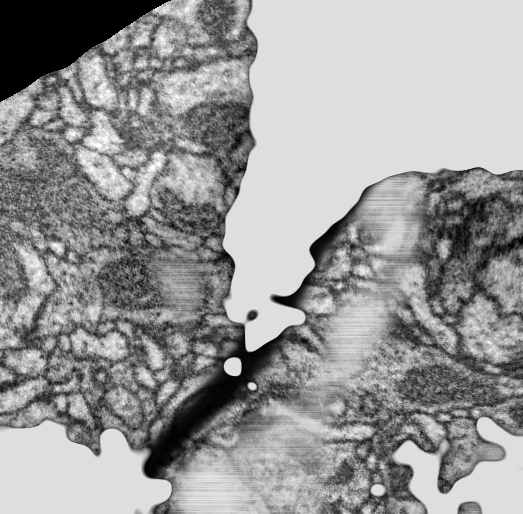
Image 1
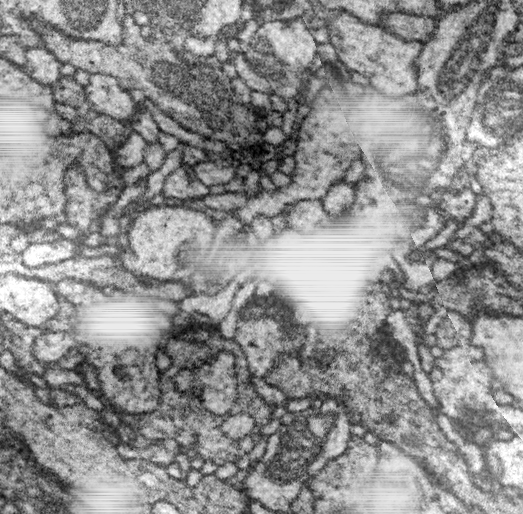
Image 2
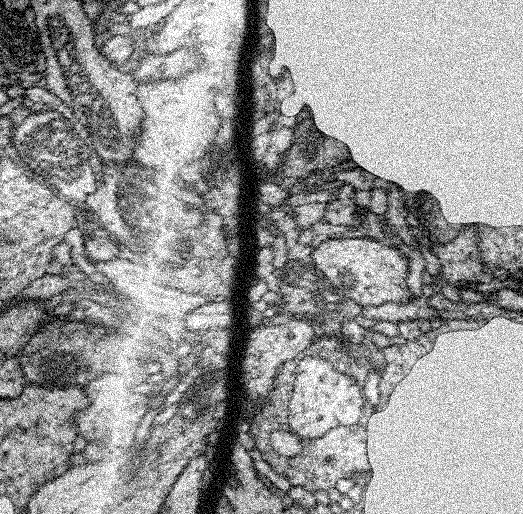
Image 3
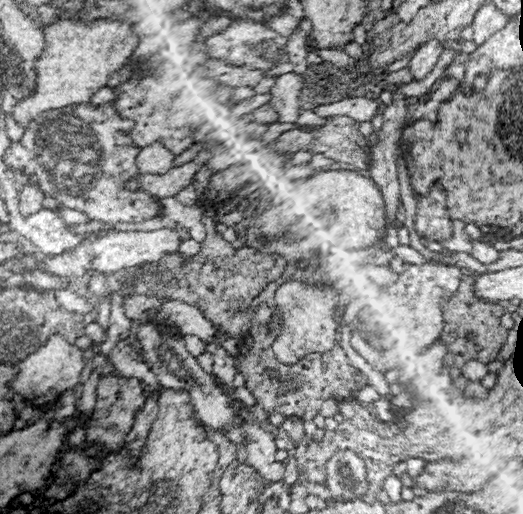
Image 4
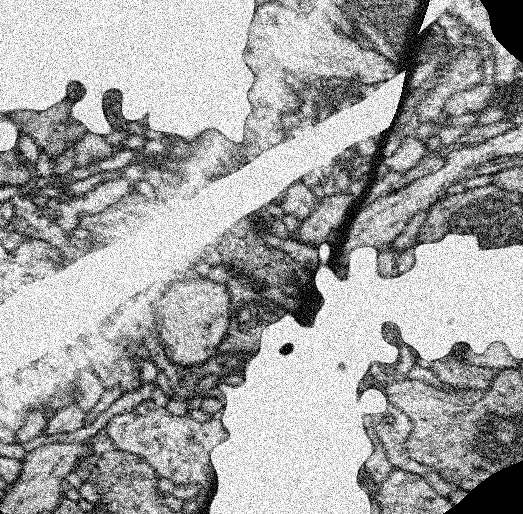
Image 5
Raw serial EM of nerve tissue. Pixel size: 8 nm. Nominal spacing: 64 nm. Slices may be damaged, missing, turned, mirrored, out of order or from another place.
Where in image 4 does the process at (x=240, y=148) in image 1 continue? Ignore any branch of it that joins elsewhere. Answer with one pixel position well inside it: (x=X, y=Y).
(x=78, y=58)

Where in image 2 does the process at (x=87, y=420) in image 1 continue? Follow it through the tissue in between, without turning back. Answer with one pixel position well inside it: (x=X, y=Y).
(x=6, y=80)

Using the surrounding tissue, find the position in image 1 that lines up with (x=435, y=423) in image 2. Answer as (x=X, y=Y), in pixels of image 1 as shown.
(x=494, y=374)

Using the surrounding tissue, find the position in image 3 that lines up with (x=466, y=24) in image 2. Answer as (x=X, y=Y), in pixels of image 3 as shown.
(x=95, y=84)

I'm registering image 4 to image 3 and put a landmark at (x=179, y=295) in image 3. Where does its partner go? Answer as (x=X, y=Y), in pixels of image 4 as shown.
(x=93, y=224)

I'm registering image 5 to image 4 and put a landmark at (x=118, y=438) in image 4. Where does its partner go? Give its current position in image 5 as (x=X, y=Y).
(x=483, y=388)

